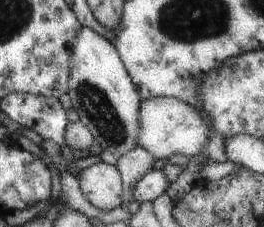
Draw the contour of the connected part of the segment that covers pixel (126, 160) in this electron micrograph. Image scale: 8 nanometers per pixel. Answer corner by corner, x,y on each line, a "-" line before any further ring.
137,146
131,149
129,153
119,157
115,164
122,173
123,193
122,206
125,208
129,202
133,202
133,190
137,186
137,182
141,180
144,174
147,174
155,162
155,156
149,154
145,148

